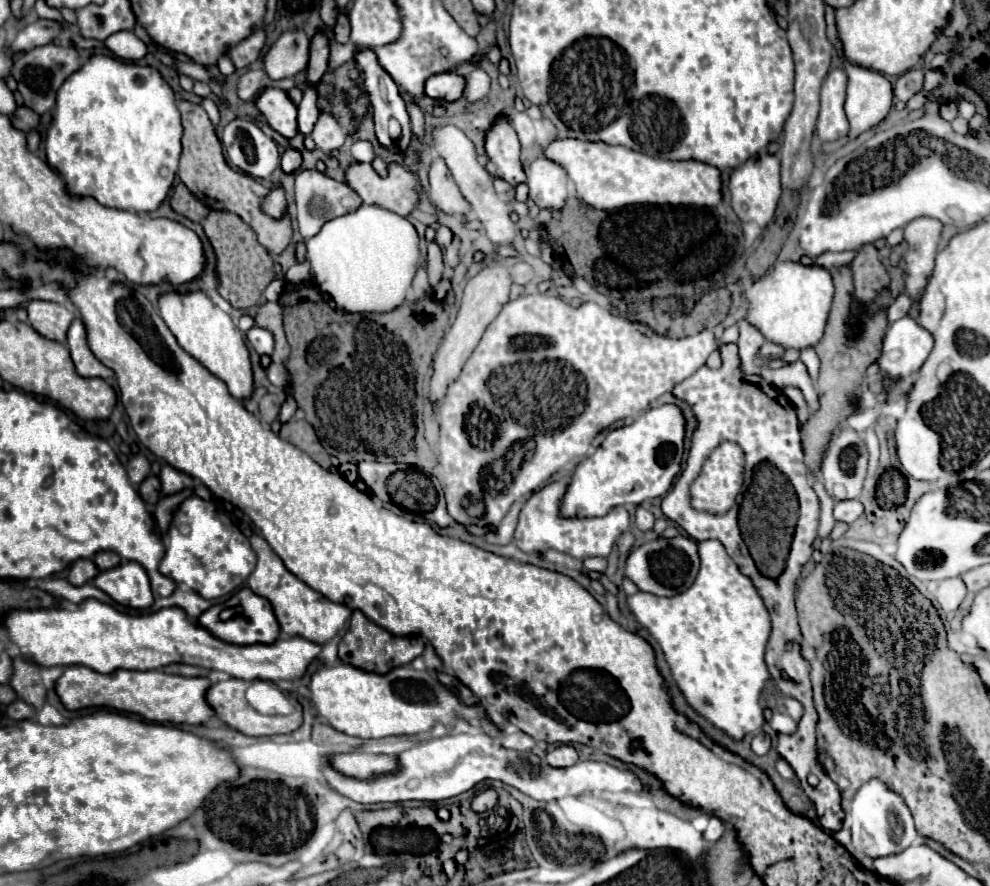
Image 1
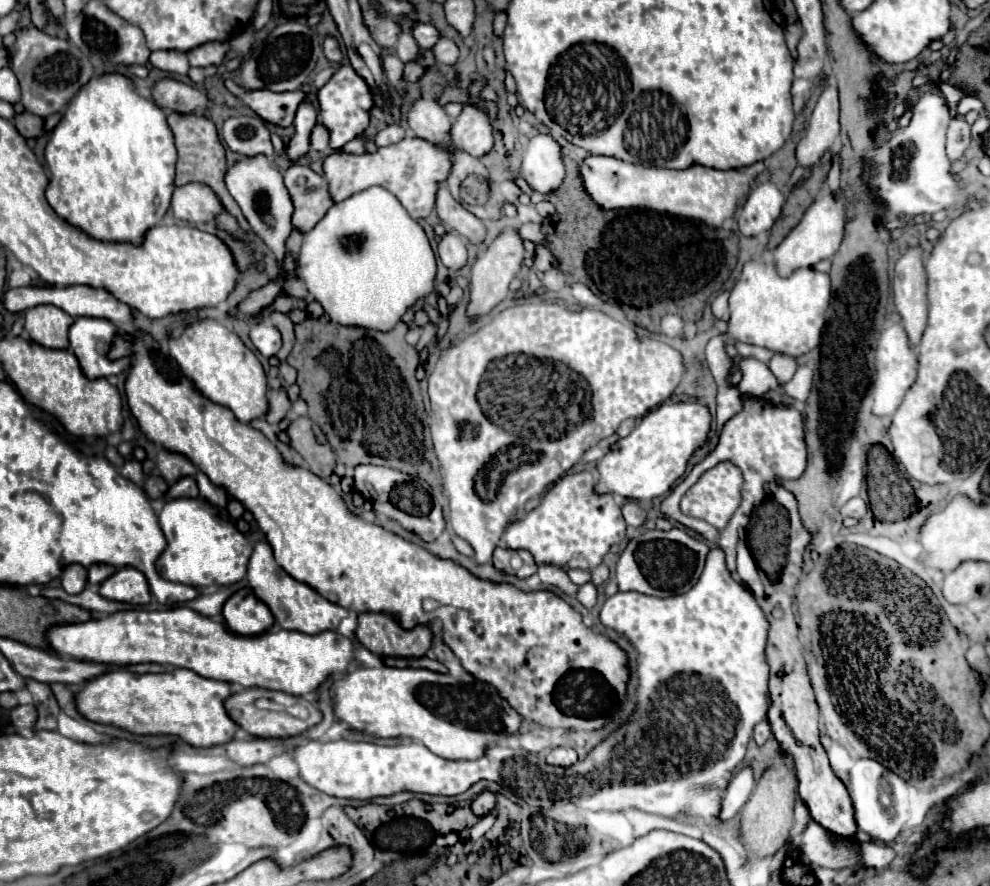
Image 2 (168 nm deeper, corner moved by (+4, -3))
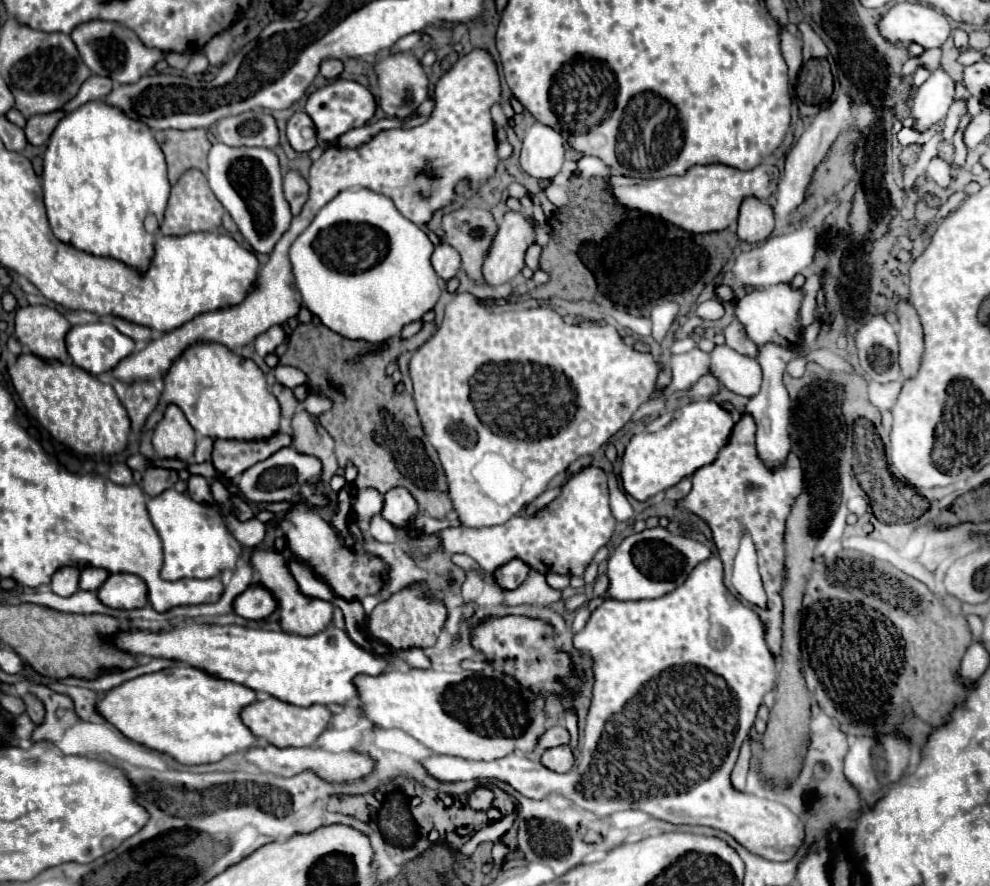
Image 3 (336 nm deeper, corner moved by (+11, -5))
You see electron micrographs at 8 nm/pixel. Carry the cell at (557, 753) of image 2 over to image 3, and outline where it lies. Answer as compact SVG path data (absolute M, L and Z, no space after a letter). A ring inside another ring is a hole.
M559 745L559 747L551 747L547 751L543 751L541 755L541 763L557 773L567 773L573 767L573 753L569 745Z

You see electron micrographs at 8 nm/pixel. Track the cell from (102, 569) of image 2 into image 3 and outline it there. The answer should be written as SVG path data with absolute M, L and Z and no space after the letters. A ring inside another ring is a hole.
M87 567L81 571L81 581L79 587L85 591L97 591L101 587L101 583L109 577L109 573L105 569L97 569L97 567Z

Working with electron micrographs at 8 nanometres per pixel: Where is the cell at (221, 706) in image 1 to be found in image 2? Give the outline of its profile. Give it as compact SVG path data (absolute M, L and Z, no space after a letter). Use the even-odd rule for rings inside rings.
M250 689L250 691L242 691L242 693L232 693L232 695L226 699L226 711L228 711L228 715L230 715L242 729L246 729L248 733L252 733L252 735L256 735L256 737L262 737L262 739L268 739L268 737L294 737L294 735L300 735L300 733L304 733L306 729L310 729L310 727L314 727L314 725L318 725L318 723L322 721L320 709L316 709L316 707L314 707L312 703L308 703L306 699L302 699L302 701L304 701L304 705L308 707L310 715L308 715L308 719L302 721L302 719L292 717L292 715L284 713L284 711L266 711L266 709L258 709L258 707L254 705L254 701L260 699L260 697L274 699L274 701L288 699L288 695L284 695L284 693L266 691L266 689Z

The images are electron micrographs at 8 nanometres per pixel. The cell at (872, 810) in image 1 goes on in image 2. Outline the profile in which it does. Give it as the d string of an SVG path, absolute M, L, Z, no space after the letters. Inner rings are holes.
M858 759L850 769L848 789L856 809L858 829L870 833L878 841L892 841L900 833L904 821L908 821L908 783L876 759Z

